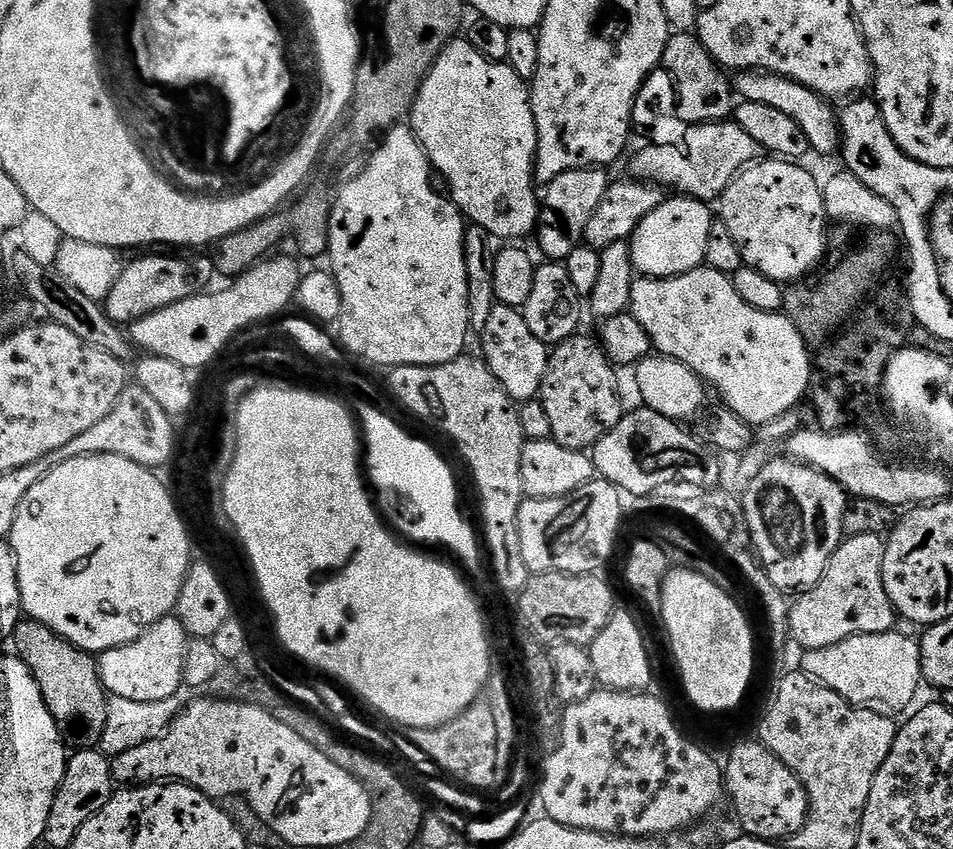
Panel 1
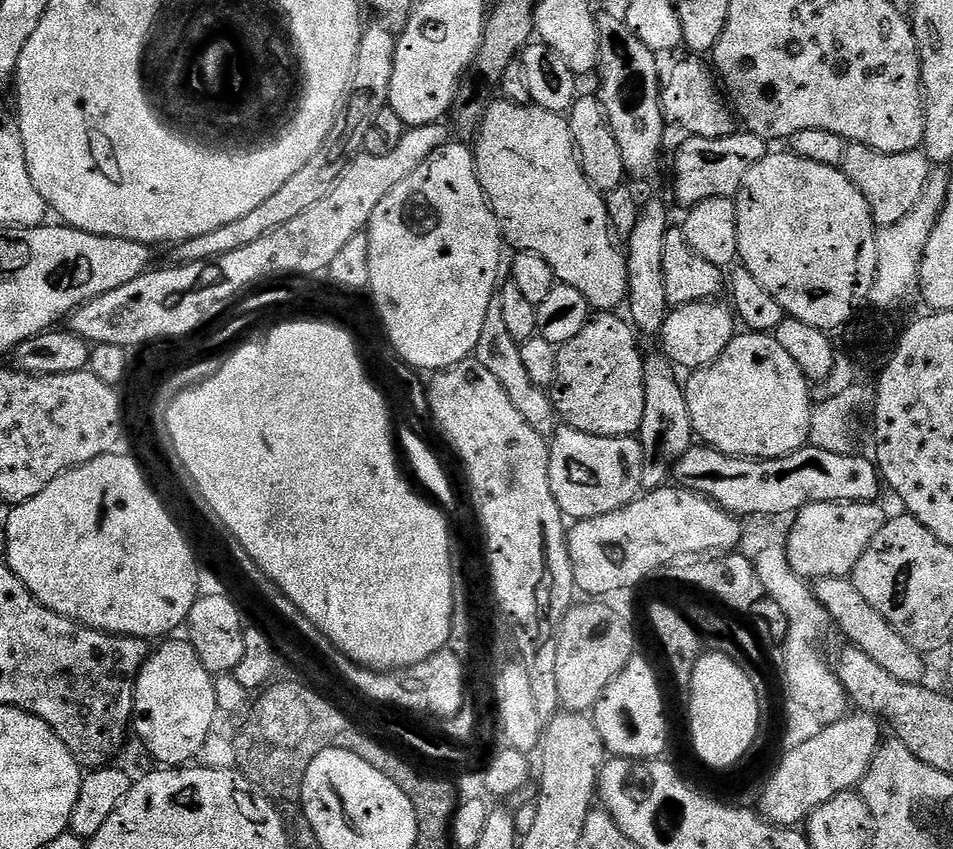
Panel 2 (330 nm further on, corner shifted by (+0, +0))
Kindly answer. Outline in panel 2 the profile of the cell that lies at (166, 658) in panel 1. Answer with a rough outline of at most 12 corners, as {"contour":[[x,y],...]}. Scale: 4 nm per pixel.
{"contour":[[187,639],[136,679],[134,732],[160,766],[199,757],[214,676]]}

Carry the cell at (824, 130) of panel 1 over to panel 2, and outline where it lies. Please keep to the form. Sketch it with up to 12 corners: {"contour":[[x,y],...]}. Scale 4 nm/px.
{"contour":[[848,144],[846,178],[877,229],[916,209],[933,169],[922,150]]}

